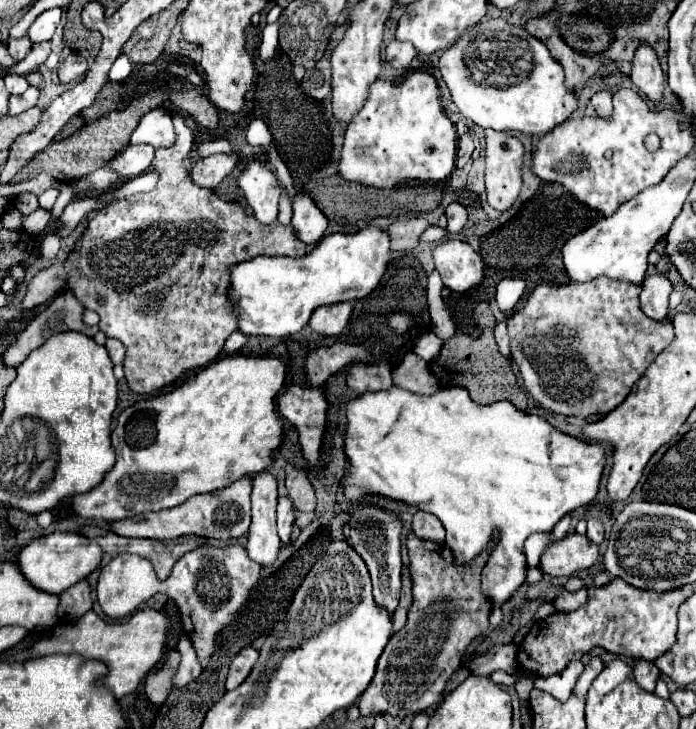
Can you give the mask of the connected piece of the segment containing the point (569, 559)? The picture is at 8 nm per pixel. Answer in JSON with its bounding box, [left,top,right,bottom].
[540,534,598,578]

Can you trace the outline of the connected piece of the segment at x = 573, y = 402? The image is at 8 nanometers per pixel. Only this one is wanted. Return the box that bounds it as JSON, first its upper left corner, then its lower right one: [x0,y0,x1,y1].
[508,278,674,418]

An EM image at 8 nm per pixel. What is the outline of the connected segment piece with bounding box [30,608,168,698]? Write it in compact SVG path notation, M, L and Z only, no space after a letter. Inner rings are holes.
M150 608L136 610L126 622L106 622L96 612L88 610L82 618L72 622L68 628L60 626L58 634L60 636L38 640L30 648L30 658L42 658L48 654L78 654L90 660L100 660L108 668L108 674L104 676L104 686L116 698L122 698L126 694L132 694L142 682L142 678L148 674L148 670L152 670L162 658L166 634L168 634L168 620L162 612Z

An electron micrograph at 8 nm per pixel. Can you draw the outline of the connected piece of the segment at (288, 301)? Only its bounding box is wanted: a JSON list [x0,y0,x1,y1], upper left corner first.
[226,228,390,336]

